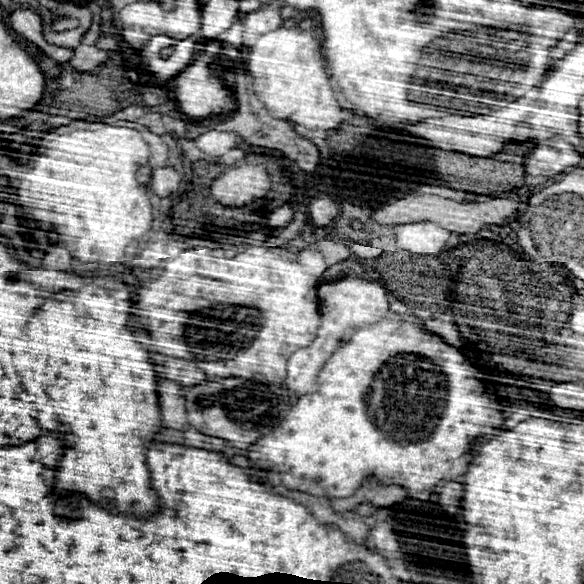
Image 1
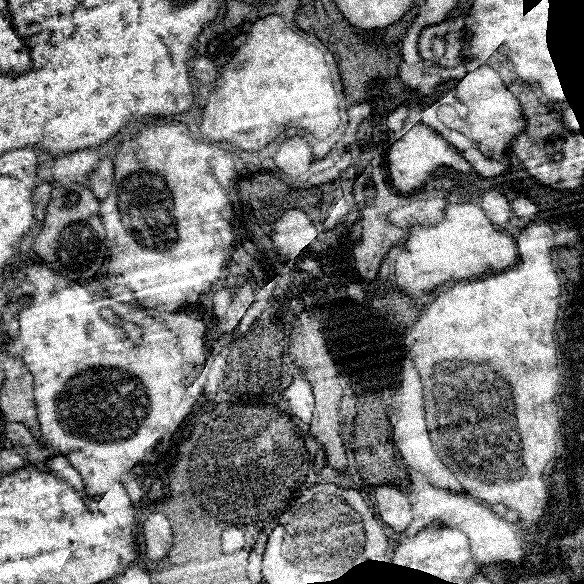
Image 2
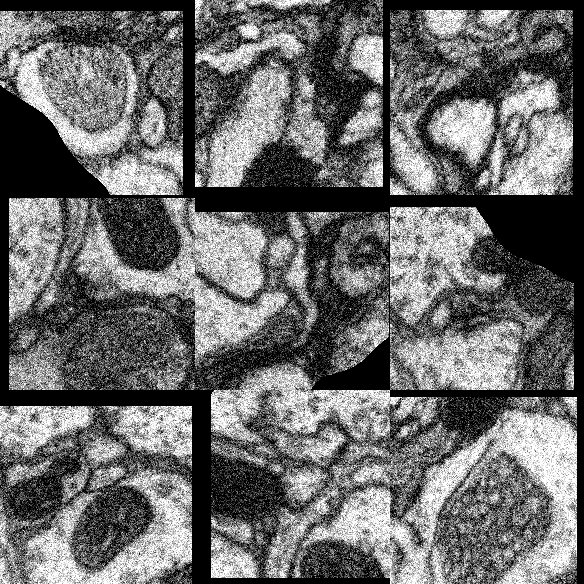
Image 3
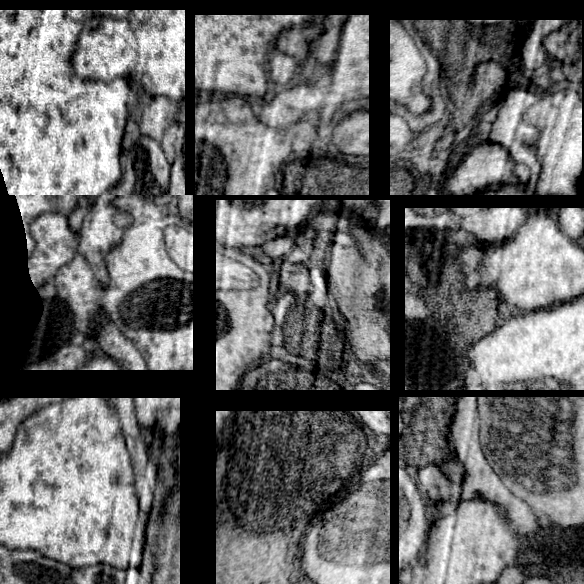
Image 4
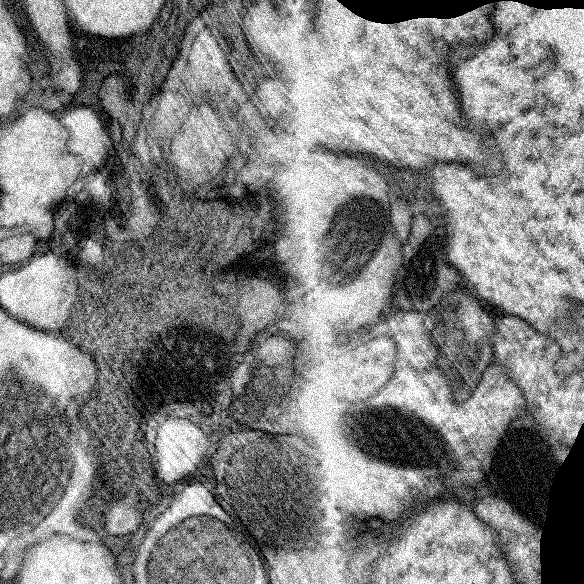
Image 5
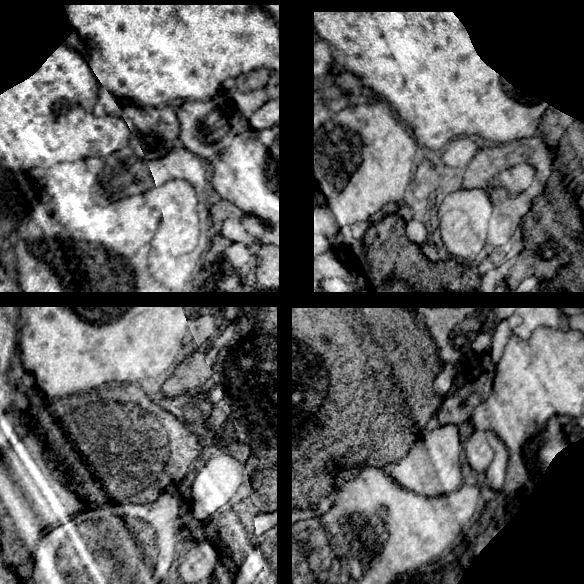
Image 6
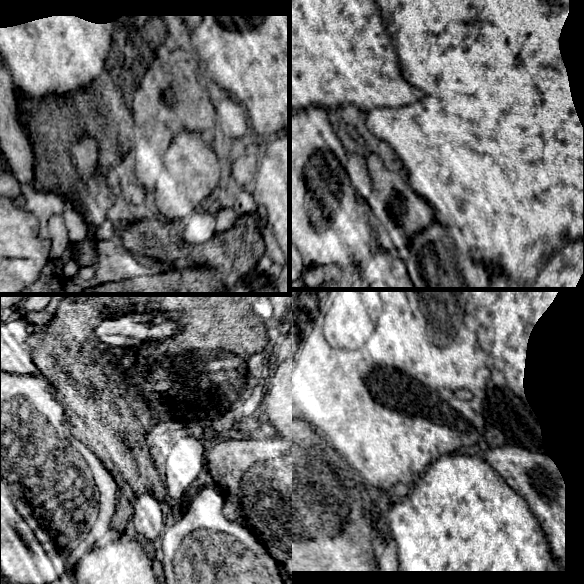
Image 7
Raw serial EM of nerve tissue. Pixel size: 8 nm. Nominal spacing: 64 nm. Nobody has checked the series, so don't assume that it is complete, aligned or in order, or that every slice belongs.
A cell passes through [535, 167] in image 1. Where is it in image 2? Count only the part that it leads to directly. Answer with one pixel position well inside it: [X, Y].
[393, 506]

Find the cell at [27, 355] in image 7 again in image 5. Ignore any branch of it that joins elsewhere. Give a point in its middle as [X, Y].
[41, 294]

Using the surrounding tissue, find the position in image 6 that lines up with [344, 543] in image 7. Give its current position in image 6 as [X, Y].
[39, 458]

